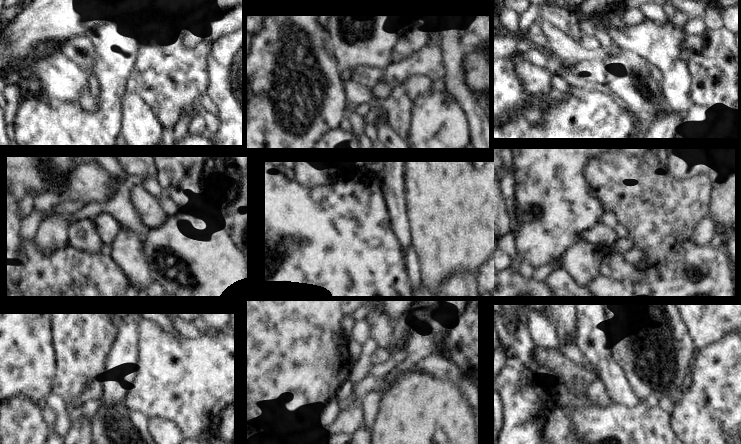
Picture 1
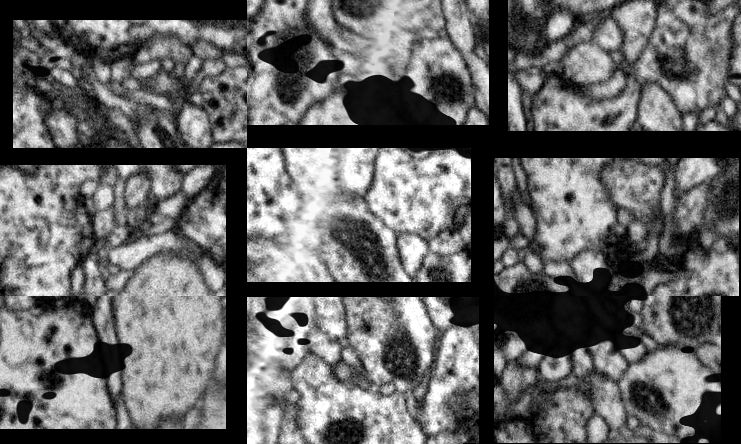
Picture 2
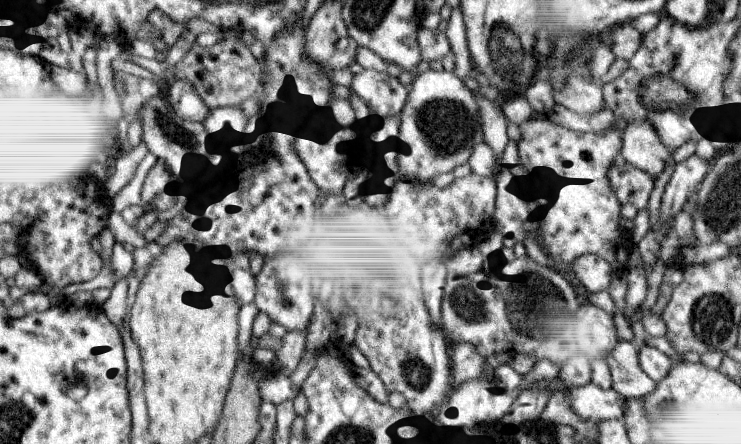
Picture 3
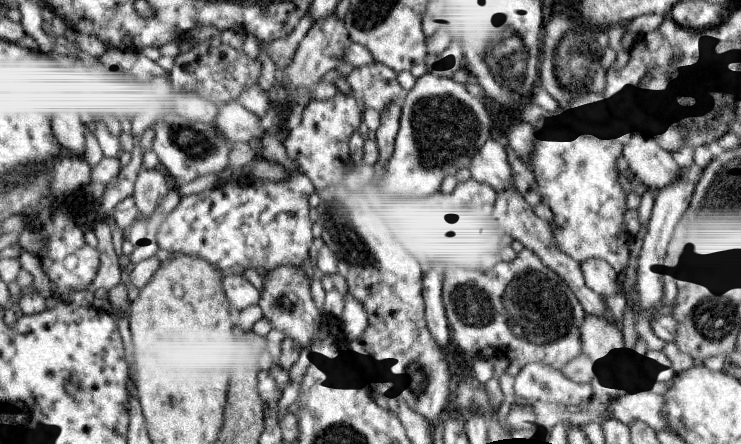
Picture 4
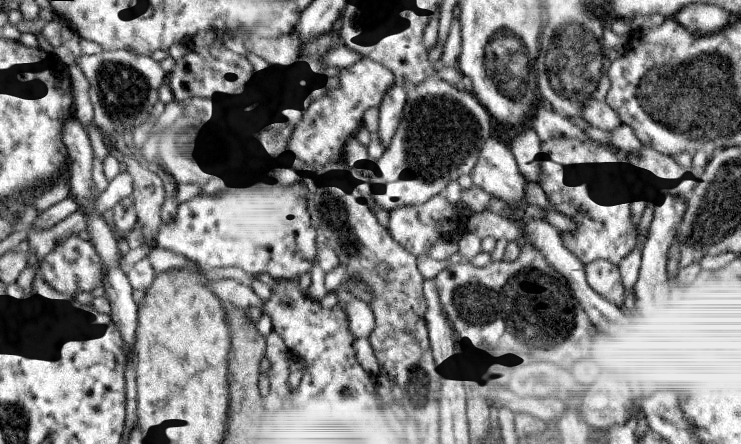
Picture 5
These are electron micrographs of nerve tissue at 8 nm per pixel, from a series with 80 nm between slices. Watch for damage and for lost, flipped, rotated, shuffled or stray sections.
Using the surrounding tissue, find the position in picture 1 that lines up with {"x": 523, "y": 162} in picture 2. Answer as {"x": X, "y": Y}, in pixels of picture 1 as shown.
{"x": 515, "y": 162}

